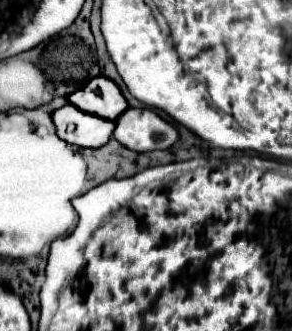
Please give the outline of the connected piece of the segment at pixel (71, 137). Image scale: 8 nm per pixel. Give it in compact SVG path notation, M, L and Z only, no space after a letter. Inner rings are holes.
M70 103L52 113L52 123L56 127L56 135L66 143L94 149L108 143L116 125L114 121L82 113Z

